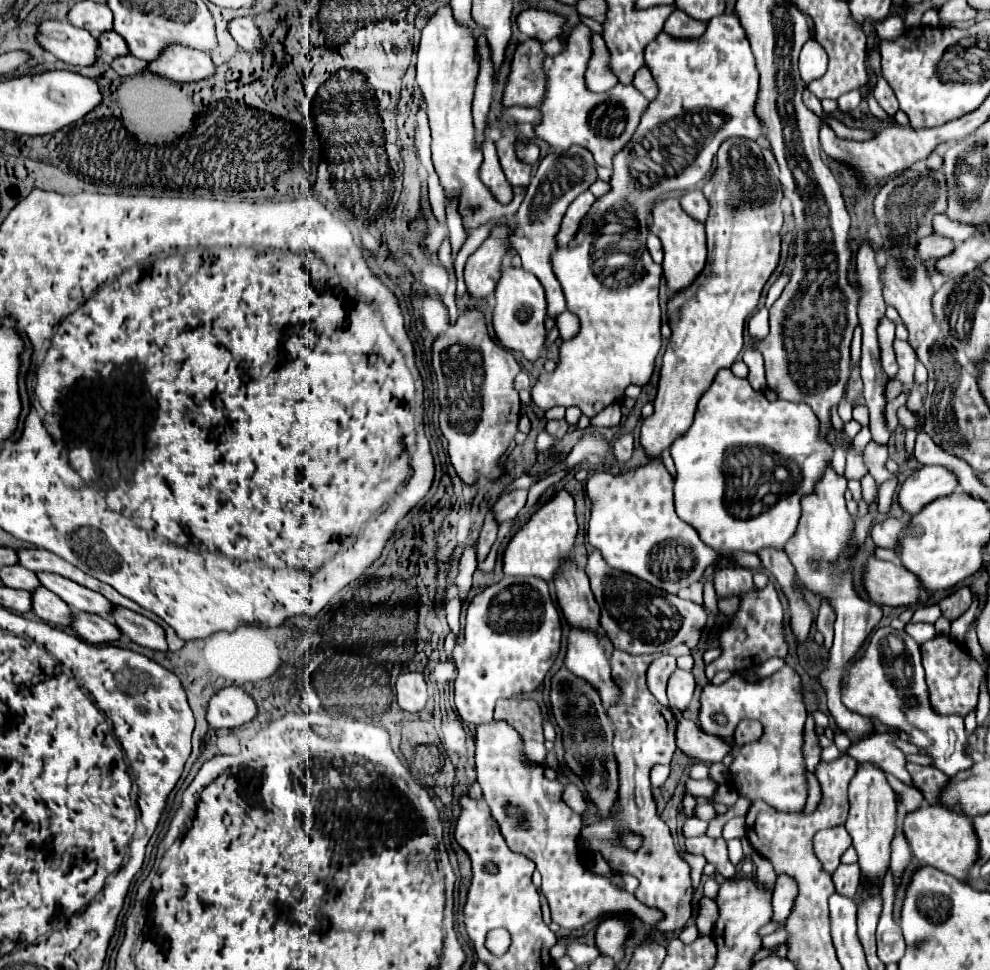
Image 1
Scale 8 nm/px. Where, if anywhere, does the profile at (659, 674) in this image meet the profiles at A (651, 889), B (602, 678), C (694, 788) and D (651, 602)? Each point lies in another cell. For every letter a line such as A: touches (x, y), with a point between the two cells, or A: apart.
A: touches (649, 688)
B: apart
C: apart
D: touches (661, 652)

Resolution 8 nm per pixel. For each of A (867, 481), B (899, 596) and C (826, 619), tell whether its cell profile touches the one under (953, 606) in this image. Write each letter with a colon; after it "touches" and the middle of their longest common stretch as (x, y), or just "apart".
A: apart
B: apart
C: apart

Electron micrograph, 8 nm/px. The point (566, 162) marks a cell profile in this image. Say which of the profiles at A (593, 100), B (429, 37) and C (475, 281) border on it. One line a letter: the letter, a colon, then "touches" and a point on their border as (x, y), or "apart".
A: touches (580, 146)
B: touches (519, 205)
C: touches (508, 235)

